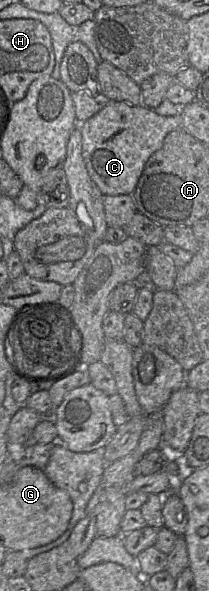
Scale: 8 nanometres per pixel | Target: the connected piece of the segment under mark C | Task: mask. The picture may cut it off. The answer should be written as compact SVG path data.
M109 101L98 113L79 124L82 135L82 156L90 178L104 196L132 195L148 159L158 151L173 130L182 127L180 114L161 116L144 105Z

